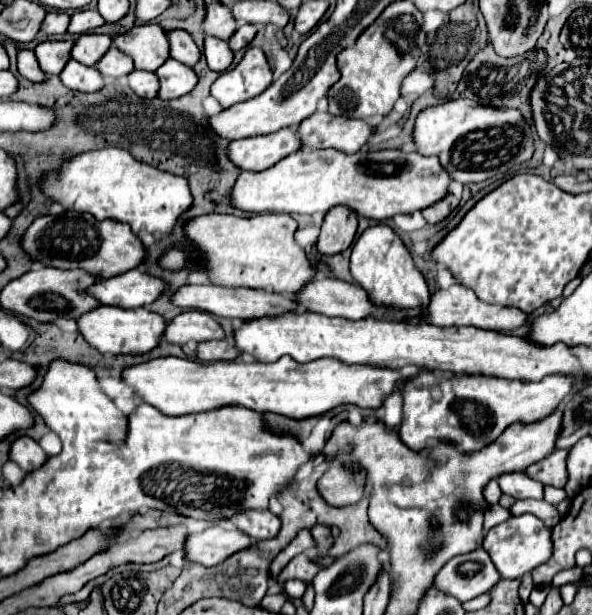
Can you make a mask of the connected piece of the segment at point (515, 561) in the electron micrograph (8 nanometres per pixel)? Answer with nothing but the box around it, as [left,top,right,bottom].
[484,513,552,579]

